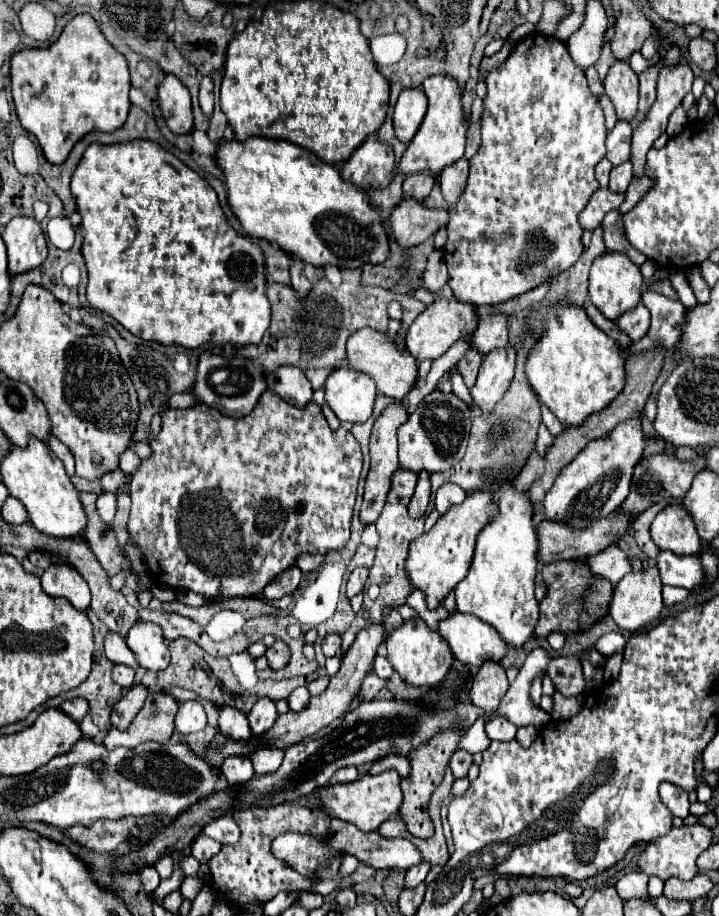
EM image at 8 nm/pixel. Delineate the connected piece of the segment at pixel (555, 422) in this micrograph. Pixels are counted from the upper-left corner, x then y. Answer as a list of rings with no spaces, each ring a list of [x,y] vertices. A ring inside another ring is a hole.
[[[539,401],[539,407],[541,407],[541,417],[543,417],[543,423],[547,425],[547,429],[549,429],[549,433],[551,435],[559,435],[561,431],[563,431],[563,425],[561,425],[561,421],[549,411],[549,407],[545,405],[545,403],[541,403]]]

